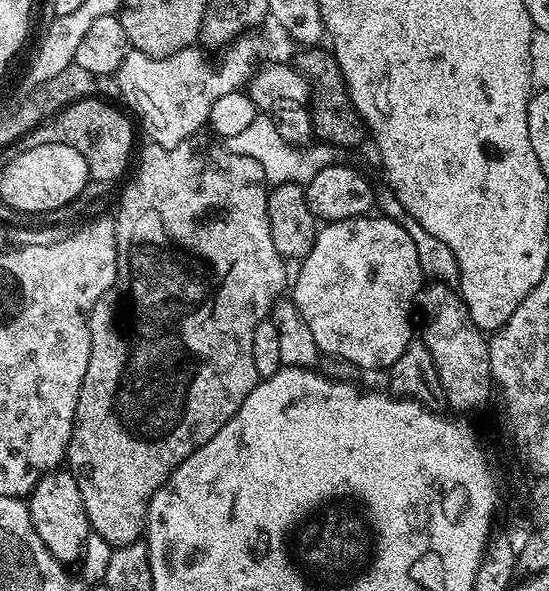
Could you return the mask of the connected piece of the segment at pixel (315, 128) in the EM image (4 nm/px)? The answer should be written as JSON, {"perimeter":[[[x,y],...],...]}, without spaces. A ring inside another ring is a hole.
{"perimeter":[[[317,44],[307,48],[297,49],[297,54],[290,58],[291,65],[308,81],[310,109],[312,112],[312,133],[321,143],[333,148],[340,146],[356,146],[365,141],[366,127],[360,119],[358,108],[348,95],[348,89],[342,76],[342,68],[338,68],[338,60],[331,49]]]}

